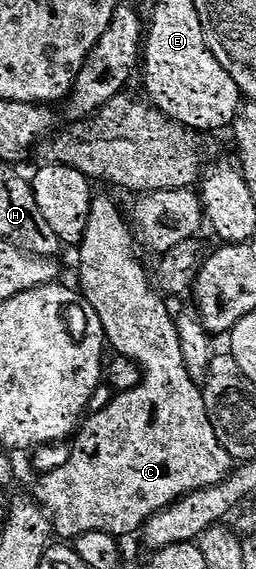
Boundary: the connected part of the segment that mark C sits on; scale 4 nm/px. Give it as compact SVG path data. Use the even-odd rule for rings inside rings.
M95 195L88 230L76 248L78 280L82 283L80 292L85 303L90 304L100 318L105 343L109 347L111 344L117 355L136 361L142 369L142 381L132 390L117 393L106 409L93 413L79 427L69 445L70 457L64 466L37 477L38 485L32 489L32 495L50 515L55 533L66 542L73 542L80 534L89 532L103 532L119 538L133 532L141 533L160 510L169 508L189 492L216 486L232 471L232 458L224 446L220 446L216 430L212 430L199 381L190 375L184 362L175 313L170 313L169 306L154 293L155 285L150 285L151 273L149 276L138 261L134 244L135 233L127 217L126 220L122 217L117 202L110 196Z

